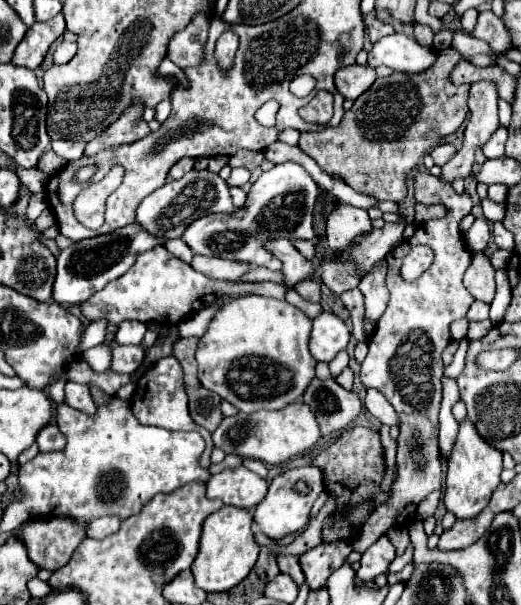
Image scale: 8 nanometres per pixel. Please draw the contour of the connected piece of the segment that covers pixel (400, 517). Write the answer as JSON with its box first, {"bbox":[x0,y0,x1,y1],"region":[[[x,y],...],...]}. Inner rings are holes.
{"bbox":[353,172,473,552],"region":[[[417,172],[413,176],[415,180],[415,198],[425,204],[425,206],[433,206],[433,204],[443,204],[447,208],[445,218],[437,218],[437,220],[427,220],[423,224],[417,226],[415,234],[405,240],[401,246],[397,246],[395,250],[391,250],[387,254],[387,286],[391,292],[391,300],[387,310],[381,314],[379,322],[375,324],[375,332],[369,338],[369,352],[365,356],[365,360],[361,362],[361,382],[365,384],[365,388],[377,388],[381,394],[385,394],[385,398],[391,402],[391,406],[395,408],[397,416],[399,416],[399,438],[397,438],[397,478],[391,486],[391,494],[387,498],[387,502],[383,502],[375,514],[363,524],[363,528],[359,530],[359,534],[353,538],[353,550],[357,552],[365,552],[373,542],[377,542],[391,526],[395,524],[387,524],[387,522],[413,522],[415,514],[417,514],[417,506],[419,502],[433,490],[441,488],[441,456],[439,456],[439,442],[437,442],[437,432],[439,432],[439,406],[441,406],[441,376],[443,376],[443,362],[441,356],[439,358],[423,358],[423,344],[437,344],[437,346],[447,346],[451,342],[449,336],[449,324],[453,320],[459,320],[467,314],[469,306],[473,304],[473,296],[465,290],[463,286],[463,274],[471,264],[471,252],[465,246],[463,234],[459,232],[459,222],[465,214],[471,212],[471,198],[465,192],[463,196],[459,196],[453,186],[445,186],[445,182],[439,182],[435,176],[431,174],[421,174]],[[417,244],[425,244],[431,246],[435,252],[435,260],[433,264],[421,274],[419,280],[415,282],[403,282],[399,268],[403,258],[407,256],[411,246]]]}

